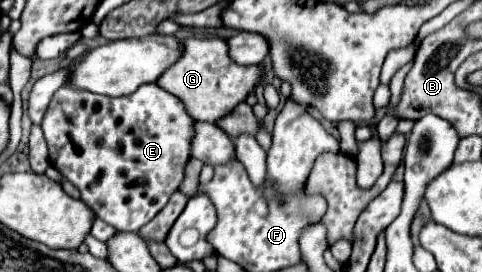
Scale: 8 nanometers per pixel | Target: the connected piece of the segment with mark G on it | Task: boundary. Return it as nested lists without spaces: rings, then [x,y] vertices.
[[[185,38],[185,52],[163,76],[159,76],[157,84],[167,92],[179,96],[187,104],[187,112],[201,122],[217,122],[223,116],[231,114],[237,104],[245,102],[245,98],[255,90],[255,84],[263,82],[263,68],[261,66],[241,66],[231,60],[229,46],[221,38]]]

